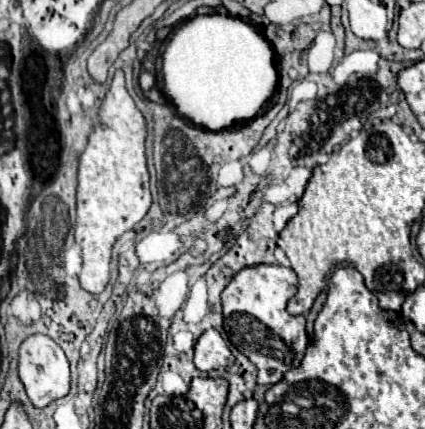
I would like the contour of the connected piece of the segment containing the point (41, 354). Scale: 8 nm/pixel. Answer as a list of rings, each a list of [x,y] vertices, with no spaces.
[[[31,335],[27,337],[19,347],[19,379],[25,385],[27,397],[31,403],[39,409],[47,407],[51,401],[65,397],[69,393],[69,361],[63,353],[63,349],[45,335]]]

